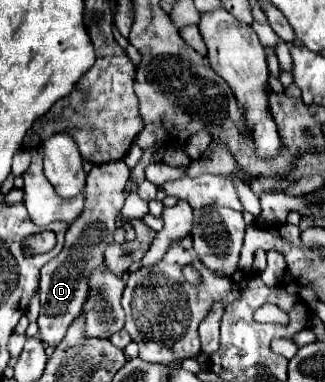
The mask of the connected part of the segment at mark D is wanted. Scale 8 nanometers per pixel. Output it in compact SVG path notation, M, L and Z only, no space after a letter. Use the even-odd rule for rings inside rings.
M125 162L115 164L101 164L93 166L93 170L87 174L87 186L85 186L85 208L81 216L71 222L65 246L59 256L55 256L51 262L45 264L41 270L41 316L39 316L39 334L41 340L49 346L59 344L59 340L65 336L69 324L79 316L83 304L89 296L89 278L91 272L99 266L103 266L103 252L107 246L115 244L115 230L117 230L117 216L125 202L125 184L129 180L129 168Z

